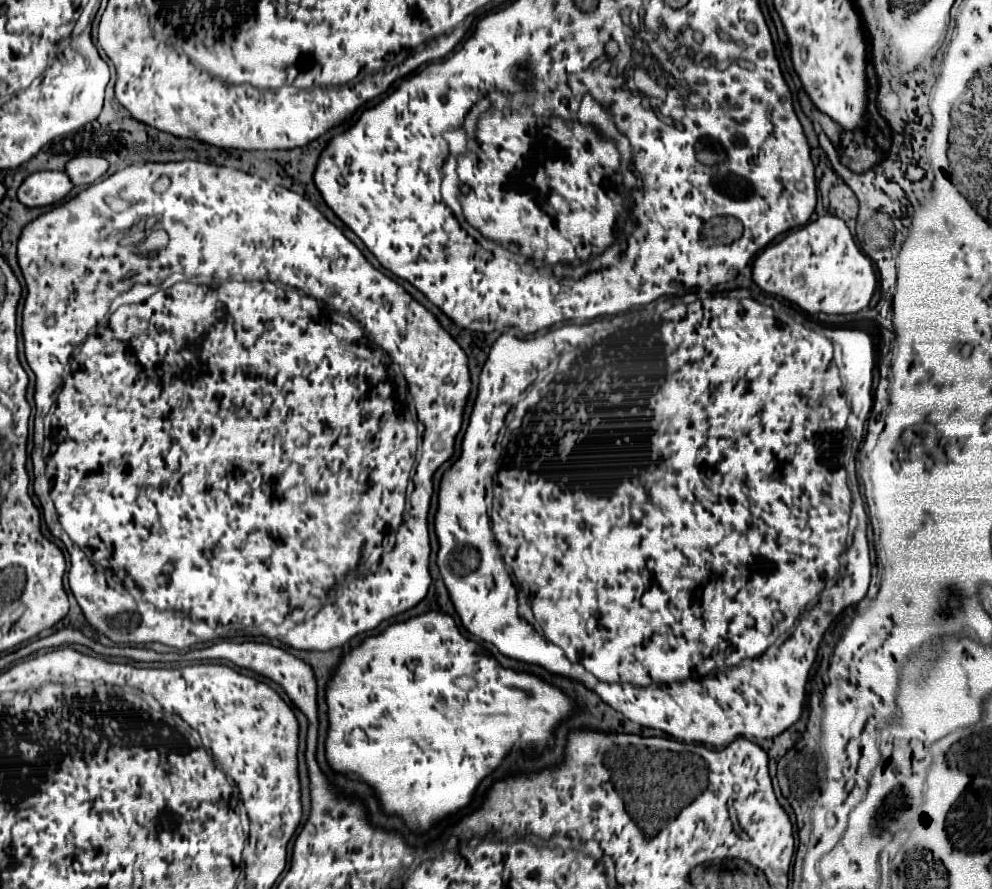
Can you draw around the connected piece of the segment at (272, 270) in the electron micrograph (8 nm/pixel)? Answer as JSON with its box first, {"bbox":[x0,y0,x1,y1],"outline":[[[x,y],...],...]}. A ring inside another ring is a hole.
{"bbox":[17,160,471,652],"outline":[[[183,160],[183,162],[167,162],[167,164],[155,164],[155,162],[147,162],[147,164],[143,164],[143,166],[127,166],[127,168],[123,168],[123,170],[119,170],[119,172],[115,172],[115,174],[113,174],[113,176],[109,176],[109,178],[103,178],[103,180],[99,180],[99,182],[95,182],[95,184],[91,184],[91,186],[89,186],[89,188],[85,188],[85,190],[83,190],[83,192],[79,192],[79,194],[77,194],[77,196],[75,196],[75,198],[71,198],[71,200],[67,200],[67,202],[65,202],[65,204],[59,204],[59,206],[55,206],[55,208],[51,208],[51,210],[49,210],[49,212],[45,212],[45,214],[41,214],[41,216],[39,216],[39,218],[35,218],[35,220],[33,220],[33,222],[29,222],[29,224],[27,224],[27,226],[25,226],[25,228],[23,228],[23,232],[21,232],[21,238],[19,238],[19,244],[17,244],[17,262],[19,262],[19,268],[21,268],[21,272],[23,272],[23,278],[25,278],[25,284],[27,284],[27,298],[25,298],[25,306],[23,306],[23,324],[21,324],[21,330],[23,330],[23,342],[25,342],[25,358],[27,358],[27,364],[29,364],[29,368],[31,368],[31,370],[33,370],[33,374],[35,374],[35,404],[37,404],[37,406],[39,406],[39,408],[37,408],[37,414],[35,414],[35,434],[33,434],[33,452],[31,452],[31,458],[33,458],[33,470],[35,470],[35,468],[37,468],[37,464],[35,464],[35,456],[37,456],[37,460],[39,460],[39,468],[41,468],[41,470],[39,470],[39,472],[43,472],[43,460],[41,460],[41,446],[43,446],[43,420],[45,420],[45,438],[47,438],[47,440],[45,440],[45,442],[47,442],[47,446],[49,446],[49,448],[47,448],[47,452],[49,452],[49,456],[51,456],[51,462],[49,462],[49,468],[53,468],[53,472],[51,472],[51,480],[50,480],[50,479],[49,479],[49,478],[48,478],[48,477],[47,477],[47,476],[46,476],[46,475],[45,475],[45,473],[44,473],[44,474],[40,474],[40,475],[39,475],[39,476],[38,476],[38,477],[37,477],[37,478],[36,478],[36,481],[35,481],[35,484],[34,484],[34,493],[35,493],[35,494],[36,494],[36,495],[37,495],[37,497],[38,497],[38,499],[39,499],[39,500],[40,500],[40,502],[41,502],[41,506],[42,506],[42,512],[43,512],[43,516],[44,516],[44,520],[45,520],[45,522],[47,522],[47,528],[49,528],[49,532],[51,532],[51,534],[53,534],[53,536],[55,536],[55,538],[59,538],[59,540],[61,540],[61,542],[63,542],[63,544],[65,544],[65,548],[67,548],[67,552],[69,552],[69,548],[73,548],[73,546],[71,546],[71,544],[75,544],[75,546],[77,546],[77,548],[79,548],[79,552],[81,552],[81,560],[71,560],[71,568],[69,568],[69,574],[67,574],[67,578],[69,578],[69,588],[71,588],[71,592],[73,592],[73,596],[75,596],[75,600],[77,600],[77,604],[79,604],[79,606],[81,606],[81,610],[83,610],[83,616],[85,616],[85,620],[87,620],[87,622],[89,622],[89,624],[91,624],[91,626],[93,626],[93,628],[95,628],[95,630],[97,630],[97,632],[101,632],[101,634],[105,634],[105,636],[107,636],[107,638],[109,638],[109,640],[111,640],[111,642],[115,642],[115,644],[147,644],[147,642],[161,642],[161,644],[165,644],[165,646],[171,646],[171,648],[179,648],[179,650],[183,650],[183,648],[189,648],[189,646],[193,646],[193,644],[199,644],[199,642],[207,642],[207,640],[217,640],[217,638],[237,638],[237,636],[239,636],[239,634],[247,634],[247,636],[259,636],[259,634],[263,634],[263,636],[267,636],[267,638],[277,638],[277,640],[279,640],[279,642],[281,642],[281,644],[285,644],[285,646],[291,646],[291,648],[295,648],[295,650],[319,650],[319,652],[323,652],[323,650],[333,650],[333,648],[337,648],[337,646],[343,646],[343,644],[347,644],[347,642],[349,642],[349,640],[351,640],[351,638],[353,638],[353,636],[357,636],[357,634],[361,634],[361,632],[369,632],[369,630],[375,630],[375,628],[377,628],[377,626],[379,626],[379,624],[381,624],[381,622],[383,622],[383,620],[387,620],[387,618],[393,618],[393,616],[397,616],[397,614],[399,614],[399,612],[405,612],[405,610],[409,610],[409,608],[413,608],[413,606],[417,606],[417,604],[419,604],[419,602],[421,602],[421,600],[423,600],[423,598],[425,598],[425,594],[427,594],[427,590],[429,590],[429,586],[431,586],[431,574],[429,574],[429,554],[431,554],[431,542],[429,542],[429,526],[427,526],[427,512],[429,512],[429,508],[425,508],[425,504],[427,504],[427,498],[425,498],[425,502],[423,502],[423,500],[421,500],[421,502],[419,502],[419,500],[415,500],[415,496],[429,496],[429,504],[431,504],[431,496],[433,496],[433,474],[435,474],[435,472],[437,472],[437,468],[439,468],[439,466],[441,466],[441,464],[443,464],[443,462],[447,462],[447,460],[451,460],[451,456],[453,456],[453,454],[455,454],[455,436],[457,436],[457,434],[459,434],[459,430],[461,430],[461,424],[463,424],[463,412],[465,412],[465,404],[467,404],[467,398],[469,398],[469,392],[471,392],[471,376],[469,376],[469,368],[467,368],[467,354],[465,354],[465,352],[463,352],[463,350],[461,350],[461,346],[459,346],[459,344],[457,344],[457,342],[455,342],[455,340],[453,340],[453,338],[451,338],[451,336],[449,336],[449,334],[447,334],[447,332],[445,332],[445,330],[443,330],[443,328],[441,328],[441,324],[439,324],[439,322],[437,322],[437,318],[435,318],[435,316],[433,316],[433,314],[431,314],[431,312],[429,312],[429,310],[427,310],[427,308],[425,308],[425,306],[421,306],[421,304],[419,304],[419,302],[417,302],[417,300],[413,300],[413,298],[411,298],[411,296],[409,296],[409,294],[407,294],[407,292],[405,292],[405,288],[403,288],[403,286],[401,286],[401,284],[397,284],[397,282],[395,282],[395,280],[391,280],[391,278],[389,278],[389,276],[385,276],[385,274],[383,274],[383,272],[379,272],[379,270],[377,270],[377,268],[373,268],[373,266],[371,266],[371,264],[369,264],[369,262],[367,262],[367,260],[365,260],[365,256],[363,256],[363,254],[361,254],[361,250],[359,250],[359,248],[357,248],[357,246],[355,246],[355,244],[353,244],[353,242],[351,242],[351,240],[347,240],[347,238],[345,238],[345,236],[343,236],[343,232],[341,232],[341,230],[339,230],[339,228],[337,228],[337,226],[335,226],[335,224],[333,224],[333,222],[329,222],[329,220],[327,220],[327,218],[325,218],[325,216],[323,216],[323,214],[321,214],[321,212],[319,212],[319,210],[317,210],[317,208],[315,208],[315,206],[313,206],[313,204],[311,204],[311,202],[309,202],[309,200],[305,200],[305,198],[303,198],[303,196],[299,196],[299,194],[295,194],[295,192],[291,192],[291,190],[287,190],[287,188],[283,188],[283,186],[277,186],[277,184],[271,184],[271,182],[265,182],[265,180],[263,180],[263,178],[259,178],[259,176],[251,176],[251,174],[245,174],[245,172],[241,172],[241,170],[235,170],[235,168],[227,168],[227,166],[215,166],[215,164],[205,164],[205,162],[195,162],[195,160]],[[161,176],[167,176],[167,178],[169,178],[169,188],[167,188],[167,190],[165,190],[165,192],[155,192],[155,182],[157,182],[157,180],[159,180],[159,178],[161,178]],[[149,218],[157,218],[157,222],[155,222],[155,224],[153,224],[153,226],[151,226],[151,228],[145,228],[145,226],[143,226],[143,228],[141,228],[141,234],[139,234],[139,236],[135,236],[135,232],[129,232],[129,230],[131,230],[131,228],[133,228],[133,226],[135,226],[135,224],[137,224],[137,222],[143,222],[143,224],[145,224],[145,222],[147,222],[147,220],[149,220]],[[151,230],[165,230],[165,232],[167,232],[167,234],[169,234],[169,244],[167,244],[167,246],[165,246],[165,248],[161,248],[161,249],[159,249],[159,250],[150,250],[150,251],[146,251],[146,252],[141,252],[141,254],[135,254],[135,246],[139,246],[139,244],[141,244],[141,240],[143,240],[143,238],[145,238],[145,236],[147,236],[147,234],[149,234],[149,232],[151,232]],[[152,252],[155,252],[155,253],[156,253],[156,256],[155,256],[155,257],[154,257],[154,258],[150,258],[150,254],[151,254],[151,253],[152,253]],[[175,273],[179,273],[179,274],[182,274],[182,275],[183,275],[183,276],[184,276],[184,277],[185,277],[185,274],[189,274],[189,276],[190,276],[190,277],[191,277],[191,278],[192,278],[192,279],[193,279],[193,282],[179,282],[179,284],[175,284],[175,286],[171,286],[171,288],[169,288],[169,290],[165,290],[165,292],[157,292],[157,294],[155,294],[155,296],[151,296],[151,298],[149,298],[149,300],[147,300],[147,302],[143,302],[143,318],[139,318],[139,326],[135,326],[135,328],[139,328],[139,330],[123,330],[123,332],[127,332],[127,334],[107,334],[107,332],[99,332],[99,330],[97,330],[97,326],[99,326],[99,324],[101,324],[101,320],[103,320],[103,318],[104,318],[104,322],[107,322],[107,319],[106,319],[106,316],[107,316],[107,315],[108,315],[108,313],[107,313],[107,310],[109,310],[109,311],[110,311],[110,307],[109,307],[109,304],[112,304],[112,302],[113,302],[113,301],[114,301],[114,299],[115,299],[115,298],[116,298],[116,297],[115,297],[115,295],[118,295],[118,296],[119,296],[119,295],[121,295],[121,294],[123,294],[123,293],[125,293],[125,292],[128,292],[128,291],[129,291],[129,290],[131,290],[131,289],[132,289],[132,288],[133,288],[133,286],[134,286],[134,285],[136,285],[136,284],[144,284],[144,285],[145,285],[145,284],[152,284],[152,285],[155,285],[155,286],[159,286],[159,285],[161,285],[161,284],[163,284],[163,283],[164,283],[164,282],[165,282],[165,281],[166,281],[166,279],[167,279],[167,278],[168,278],[168,277],[170,277],[170,276],[171,276],[171,275],[173,275],[173,274],[175,274]],[[393,364],[397,364],[397,366],[399,366],[399,368],[401,368],[401,376],[397,376],[397,374],[395,374],[395,370],[393,370]],[[67,366],[69,366],[69,374],[67,374],[67,376],[65,376],[65,378],[63,378],[63,372],[65,372],[65,368],[67,368]],[[407,388],[408,388],[408,391],[409,391],[409,394],[411,394],[411,398],[413,398],[413,400],[415,400],[415,410],[417,410],[417,418],[419,418],[419,420],[421,420],[421,422],[423,422],[423,426],[425,426],[425,434],[423,434],[423,436],[425,436],[425,456],[421,456],[421,460],[419,460],[419,462],[417,462],[417,468],[415,468],[415,476],[413,476],[413,482],[415,482],[415,490],[413,490],[413,494],[415,494],[415,496],[413,496],[413,494],[411,494],[411,500],[413,500],[413,506],[411,506],[411,510],[409,510],[409,516],[403,516],[403,514],[405,514],[405,488],[407,488],[407,484],[409,484],[409,474],[411,474],[411,468],[413,468],[413,462],[415,462],[415,452],[417,452],[417,440],[415,440],[415,442],[405,442],[405,432],[411,432],[411,426],[415,426],[415,423],[416,423],[416,421],[415,421],[415,422],[413,422],[413,424],[409,424],[409,420],[411,420],[411,418],[412,418],[412,419],[413,419],[413,420],[414,420],[414,418],[413,418],[413,417],[412,417],[412,416],[411,416],[411,414],[410,414],[410,413],[409,413],[409,412],[407,412],[407,404],[405,404],[405,398],[407,398]],[[61,428],[65,428],[65,480],[61,480]],[[265,622],[271,622],[271,624],[273,624],[273,626],[279,626],[279,630],[263,630],[263,624],[265,624]],[[285,622],[289,622],[289,624],[291,624],[291,626],[293,626],[293,628],[289,628],[289,626],[287,626],[287,628],[283,628],[283,626],[281,626],[281,624],[285,624]]]}

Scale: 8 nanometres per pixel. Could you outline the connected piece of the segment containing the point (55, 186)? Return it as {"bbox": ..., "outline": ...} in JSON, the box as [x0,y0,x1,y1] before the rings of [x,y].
{"bbox":[17,172,73,206],"outline":[[[35,172],[19,188],[17,198],[25,206],[51,206],[73,190],[65,172]]]}

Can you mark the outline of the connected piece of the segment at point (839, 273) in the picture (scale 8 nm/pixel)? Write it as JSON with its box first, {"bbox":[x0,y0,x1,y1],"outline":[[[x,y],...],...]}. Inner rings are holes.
{"bbox":[753,214,877,316],"outline":[[[831,214],[789,232],[753,262],[753,282],[767,294],[791,302],[809,316],[857,314],[869,306],[877,278],[871,260],[857,248],[847,224]]]}

